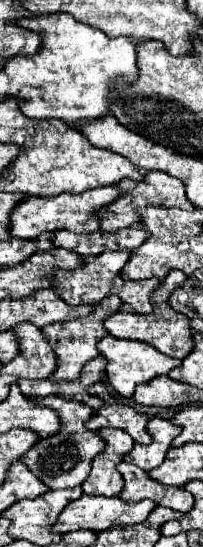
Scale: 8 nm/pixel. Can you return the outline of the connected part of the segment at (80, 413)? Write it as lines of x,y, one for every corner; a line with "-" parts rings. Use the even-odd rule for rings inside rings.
42,397
36,401
42,407
54,409
54,413
60,417
60,431
54,437
46,437
32,445
28,453
22,455
22,463
48,487
48,489
70,489
76,485
82,485
86,481
86,475
90,473
90,463
96,453
102,451
104,441
98,437
96,431
88,431
84,423
94,415
90,407
78,405
78,401
66,401
62,397

